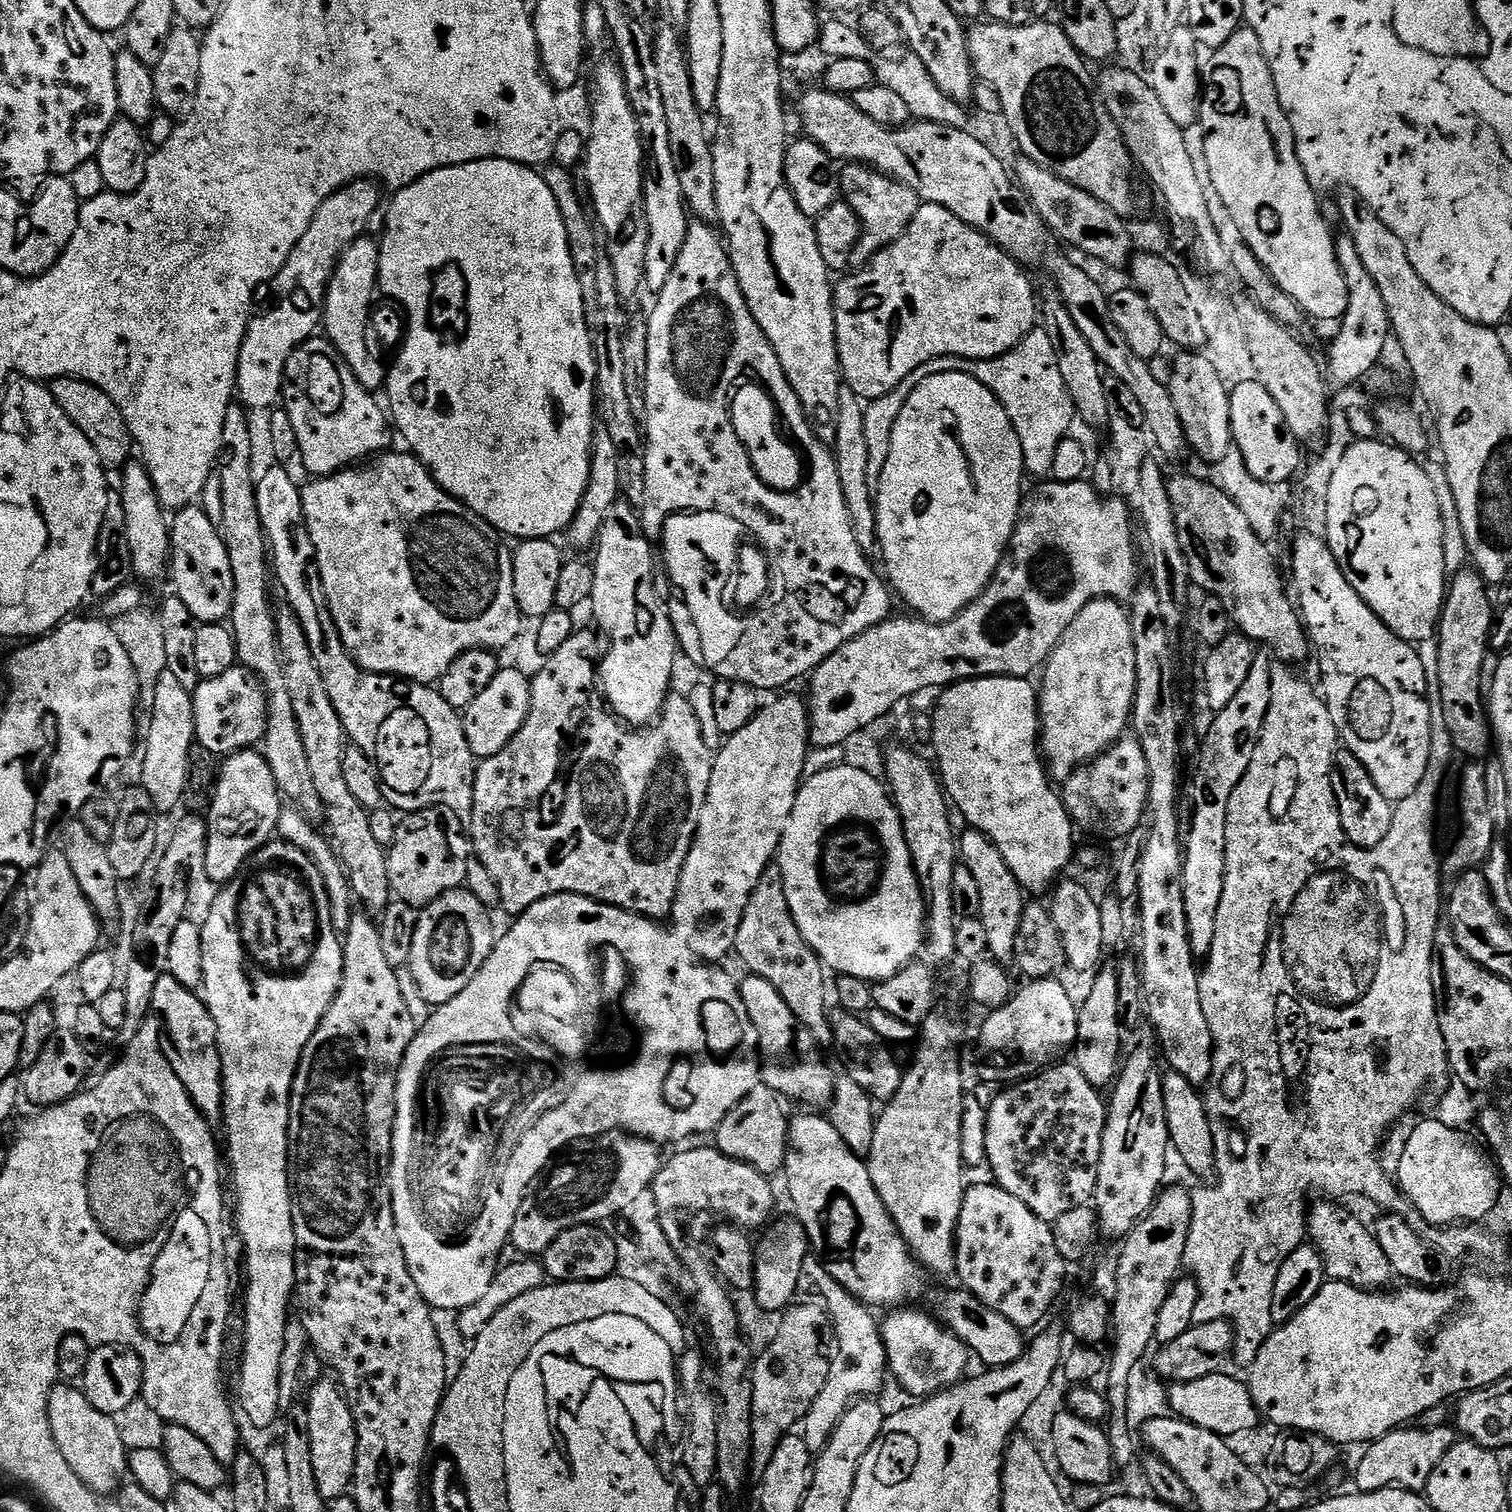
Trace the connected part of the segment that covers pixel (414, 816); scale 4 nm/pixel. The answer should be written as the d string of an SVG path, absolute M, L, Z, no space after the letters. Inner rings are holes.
M443 806L424 808L420 812L405 815L399 821L397 838L390 847L388 872L392 875L392 887L401 901L410 903L416 909L423 910L433 904L439 896L459 889L469 879L468 867L474 856L474 845L469 833L454 810Z

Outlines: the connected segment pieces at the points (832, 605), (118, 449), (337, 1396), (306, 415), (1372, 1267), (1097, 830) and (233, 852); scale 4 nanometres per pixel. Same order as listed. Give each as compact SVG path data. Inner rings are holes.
M692 222L689 223L688 225L688 233L686 234L686 242L682 246L682 254L678 254L678 262L674 266L674 270L670 274L670 278L666 282L666 286L659 292L658 294L658 299L660 300L656 304L656 309L653 310L652 312L652 317L649 319L647 318L646 320L646 325L648 327L648 334L649 334L649 366L647 367L647 375L646 375L646 406L648 407L648 418L646 421L646 445L647 448L645 450L645 480L646 480L646 488L652 488L652 496L708 496L708 508L707 510L698 510L697 512L680 512L678 514L678 518L669 518L669 520L664 521L664 526L663 526L663 531L662 531L662 541L664 540L664 556L662 552L662 560L664 563L664 560L668 565L666 566L666 576L669 581L674 585L675 591L679 593L679 595L682 597L683 603L685 605L690 603L690 594L686 594L686 588L682 586L682 582L684 580L688 580L688 574L692 574L688 568L694 568L694 566L690 566L690 558L692 556L700 556L702 554L702 558L704 558L704 568L708 570L706 574L704 574L704 578L708 578L708 586L710 588L714 588L714 592L716 592L716 602L722 602L720 604L720 608L722 610L726 610L730 616L734 616L736 620L700 620L700 628L704 628L704 640L700 640L699 634L692 634L692 648L687 648L684 652L683 655L686 656L688 653L692 652L692 655L688 657L688 660L691 661L693 665L696 664L701 664L702 667L705 668L706 671L708 672L713 672L715 675L714 677L719 678L721 680L732 680L736 681L738 683L746 683L752 685L753 688L757 690L763 690L763 688L784 688L787 686L788 683L791 682L792 679L795 678L795 676L800 676L803 674L804 671L807 673L809 670L815 670L816 667L818 667L822 661L824 661L826 658L830 658L836 651L841 648L843 644L846 642L850 642L855 638L855 636L860 636L864 631L867 630L867 628L873 628L874 626L878 626L879 624L882 623L883 620L889 619L893 615L892 612L892 600L894 601L894 596L893 593L890 591L889 585L886 583L885 577L881 575L879 571L878 573L875 572L874 569L872 569L872 564L869 559L869 557L866 555L865 552L863 552L860 547L858 546L858 538L854 538L854 526L852 525L852 519L850 518L850 510L848 509L848 503L850 501L850 497L847 492L844 492L842 490L842 478L840 477L840 474L838 472L838 466L836 465L836 457L834 455L833 449L829 446L829 443L827 441L824 441L819 438L819 436L816 434L815 427L813 426L811 417L808 415L808 412L805 410L805 406L802 404L801 399L798 398L797 391L794 390L792 384L790 384L789 379L786 378L786 372L782 368L781 360L777 356L777 352L773 348L773 344L769 342L769 339L766 338L765 332L760 329L758 326L758 322L755 321L754 314L749 315L748 314L748 309L744 307L744 301L746 298L744 297L744 292L740 288L740 283L738 282L738 278L736 277L735 272L732 271L732 257L726 247L725 241L722 239L721 233L717 231L715 227L712 229L713 225L708 222ZM744 368L748 368L748 370L756 370L768 384L771 386L771 391L769 392L770 397L772 397L772 400L776 404L777 408L777 413L779 414L779 417L781 418L781 421L786 424L791 432L791 434L798 440L797 445L801 448L801 451L804 453L807 465L810 467L812 465L812 473L809 471L806 476L806 483L799 489L799 491L795 492L786 492L783 494L778 494L774 489L772 489L770 486L766 486L765 484L761 483L760 481L757 481L754 479L754 473L753 473L753 468L752 468L752 463L750 462L750 458L747 456L747 454L739 454L740 456L734 456L734 446L736 447L736 439L735 435L732 430L732 415L728 413L728 407L727 407L727 400L725 400L725 385L726 382L730 382L730 374L735 374L739 373L739 371L744 371ZM746 550L754 550L754 552L758 552L761 557L762 561L762 568L763 568L763 576L766 579L766 598L756 598L754 602L746 602L744 604L744 586L746 586L746 574L744 574L744 552Z
M63 376L61 380L51 381L50 387L58 406L66 410L66 414L76 423L78 430L82 430L92 439L94 450L98 450L98 458L103 462L105 469L123 469L133 459L132 432L110 394L106 394L89 380L75 380L73 376Z
M335 1379L332 1380L318 1381L312 1388L312 1397L306 1402L309 1414L306 1435L312 1446L314 1474L317 1475L320 1492L328 1502L338 1499L347 1488L349 1491L353 1487L360 1455L360 1437L356 1435L356 1413L345 1389Z
M313 338L296 348L284 375L282 408L288 411L288 420L292 423L296 444L300 447L300 460L309 472L309 477L333 476L336 472L343 472L345 468L359 465L383 453L391 445L388 443L392 440L393 429L390 427L389 413L383 412L379 402L372 396L375 395L362 386L354 370L350 370L350 366L332 345L331 340Z
M1321 1199L1321 1204L1313 1203L1308 1213L1308 1231L1311 1243L1319 1250L1324 1258L1324 1266L1327 1271L1328 1280L1341 1280L1355 1288L1366 1288L1369 1290L1384 1290L1389 1287L1388 1284L1394 1280L1394 1273L1390 1264L1390 1258L1386 1256L1386 1250L1376 1240L1375 1231L1369 1225L1363 1224L1356 1215L1346 1207L1339 1208L1339 1203L1331 1199Z
M1125 734L1106 749L1101 756L1087 764L1080 765L1072 772L1069 780L1063 781L1062 799L1072 823L1077 829L1085 828L1096 836L1101 836L1104 842L1111 842L1114 839L1131 837L1131 832L1140 824L1140 819L1145 819L1148 806L1148 771L1146 770L1146 754L1142 754L1142 746L1135 735Z
M241 749L221 764L210 812L206 814L209 840L205 877L218 886L237 879L241 875L242 864L273 841L284 809L282 790L277 786L273 770L261 751Z

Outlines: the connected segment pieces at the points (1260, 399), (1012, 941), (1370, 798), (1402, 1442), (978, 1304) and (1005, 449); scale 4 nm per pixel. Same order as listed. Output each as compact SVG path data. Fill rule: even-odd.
M1260 380L1245 382L1229 393L1233 443L1241 450L1250 474L1272 487L1288 481L1300 468L1302 445L1286 424L1278 402Z
M975 830L965 831L958 840L958 856L968 865L970 874L974 874L978 890L982 890L982 910L979 919L986 928L987 951L997 961L1011 961L1016 954L1016 940L1020 937L1020 923L1026 903L1025 888L1018 882L1018 878L1014 878L1010 866L1006 866L1006 858L1002 858L998 846L986 834Z
M1345 748L1337 749L1332 767L1332 785L1342 818L1344 833L1357 847L1377 848L1389 836L1395 812L1393 803L1388 800L1357 756Z
M1408 1426L1397 1428L1386 1433L1380 1440L1373 1440L1363 1449L1364 1457L1356 1468L1356 1488L1361 1492L1377 1492L1383 1488L1402 1488L1419 1493L1427 1489L1430 1474L1434 1474L1434 1466L1442 1462L1442 1458L1452 1445L1457 1443L1458 1436L1451 1427L1417 1428Z
M967 1290L960 1292L948 1292L940 1300L940 1312L938 1316L947 1327L951 1328L960 1340L968 1345L969 1349L988 1368L1004 1368L1008 1364L1018 1362L1026 1351L1025 1333L1019 1327L998 1310L990 1310L978 1297Z
M961 372L934 374L926 378L910 394L910 398L902 406L894 424L890 458L886 458L886 470L882 470L882 478L876 488L876 501L878 538L880 539L878 552L879 555L884 555L885 569L883 568L883 571L886 573L887 583L891 585L899 599L901 596L913 608L911 611L917 617L945 624L947 620L952 620L963 608L973 604L983 594L1012 540L1012 532L1016 529L1016 519L1020 517L1022 493L1025 491L1024 480L1026 481L1024 455L1022 446L1018 442L1018 434L996 395L986 386L982 386L982 382L978 382L970 374Z

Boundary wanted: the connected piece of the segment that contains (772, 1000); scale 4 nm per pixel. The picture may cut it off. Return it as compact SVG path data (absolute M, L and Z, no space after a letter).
M748 974L745 980L739 981L742 1000L746 1002L746 1010L758 1030L760 1038L760 1050L762 1053L762 1080L765 1085L778 1090L789 1101L801 1100L804 1104L825 1104L833 1103L833 1096L836 1094L837 1073L832 1073L830 1065L824 1061L825 1049L816 1041L814 1034L804 1023L796 1017L794 1010L782 998L782 994L774 987L769 980L755 974Z

